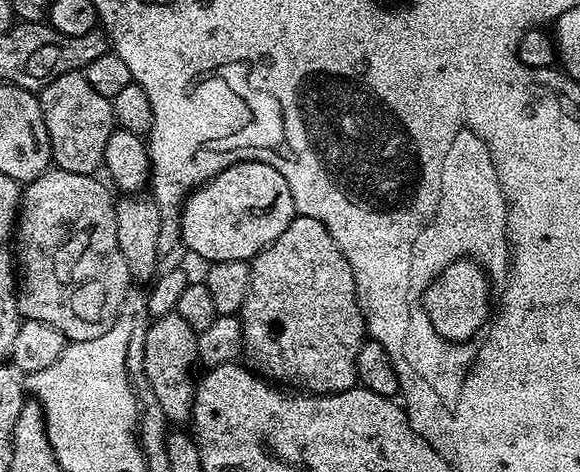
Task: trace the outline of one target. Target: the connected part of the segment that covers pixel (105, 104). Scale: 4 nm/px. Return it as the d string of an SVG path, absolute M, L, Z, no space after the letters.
M73 71L58 75L58 79L39 90L40 106L42 107L42 119L46 123L46 131L50 135L50 147L55 168L74 171L78 175L92 175L104 164L106 155L106 142L110 140L112 130L117 128L116 116L112 110L112 102L109 98L98 95L90 83L86 83L83 72Z

